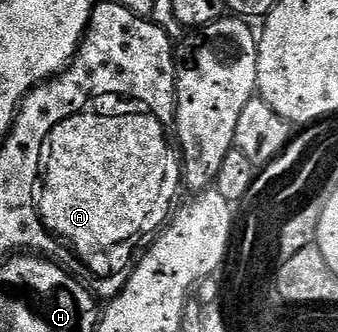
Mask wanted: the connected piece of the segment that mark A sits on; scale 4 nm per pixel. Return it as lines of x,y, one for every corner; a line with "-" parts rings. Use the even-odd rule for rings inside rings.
146,112
141,117
119,119
72,115
55,125
43,141
35,192
38,215
46,230
60,240
65,239
96,278
112,274
107,251
140,233
165,189
169,147
164,127
162,120

